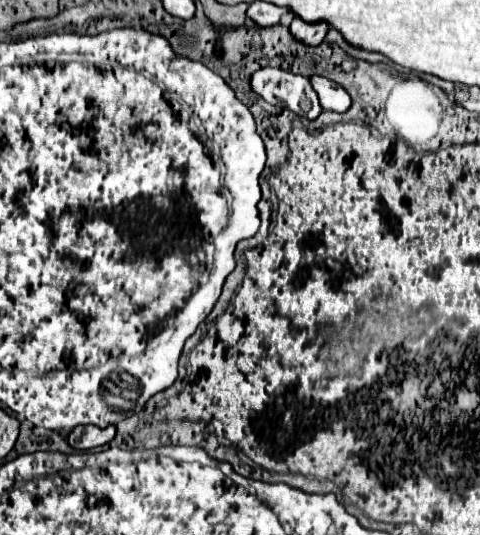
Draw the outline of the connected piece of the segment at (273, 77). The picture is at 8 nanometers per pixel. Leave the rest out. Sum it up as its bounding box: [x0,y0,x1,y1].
[251,68,323,120]

